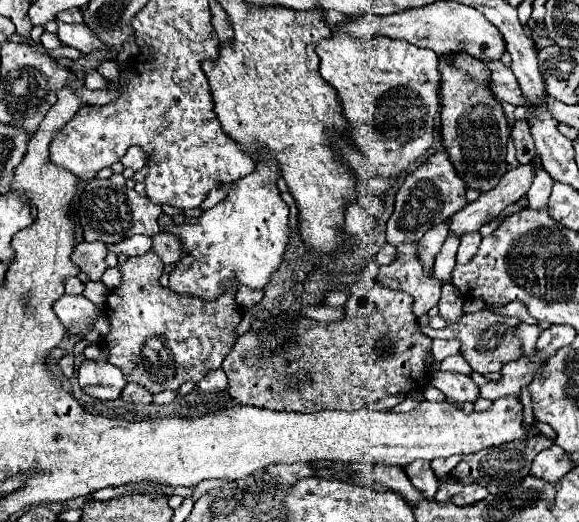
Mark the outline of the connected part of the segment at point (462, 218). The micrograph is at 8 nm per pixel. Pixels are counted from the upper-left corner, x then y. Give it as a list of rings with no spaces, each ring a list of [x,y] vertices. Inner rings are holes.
[[[531,162],[525,166],[509,168],[493,190],[483,192],[475,202],[467,204],[467,208],[451,216],[449,232],[459,234],[459,236],[477,232],[483,224],[491,222],[505,206],[517,202],[521,196],[529,192],[529,186],[537,170],[541,170],[541,166],[531,164]]]

